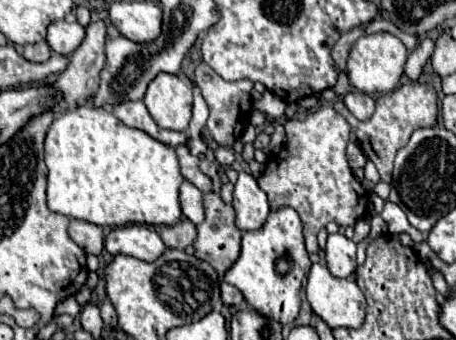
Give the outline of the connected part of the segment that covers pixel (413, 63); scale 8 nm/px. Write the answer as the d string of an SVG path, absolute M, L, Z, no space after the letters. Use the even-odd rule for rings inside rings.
M423 37L423 39L421 39L421 43L419 43L417 49L409 55L407 65L405 65L405 75L407 75L409 79L413 79L413 81L419 79L425 61L427 61L427 59L431 57L431 53L433 53L433 47L435 47L435 41L433 41L431 37Z

